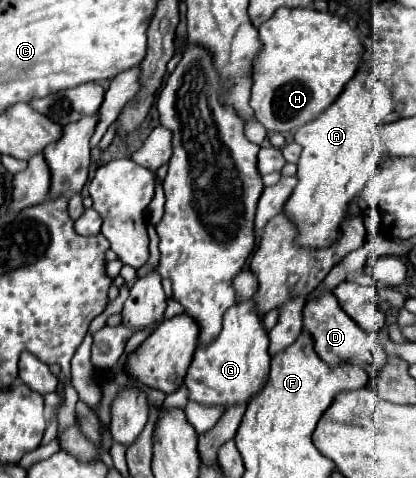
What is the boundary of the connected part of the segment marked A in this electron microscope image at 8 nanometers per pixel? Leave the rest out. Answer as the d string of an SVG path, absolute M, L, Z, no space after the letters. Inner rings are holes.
M377 40L373 41L371 58L359 68L335 104L295 132L295 142L303 146L303 152L297 164L299 184L285 202L285 212L297 222L297 228L301 228L297 236L299 244L313 248L331 244L337 238L337 228L347 212L347 204L361 192L369 174L377 170L383 154L379 132L385 124L385 116L393 112L393 72L393 60L389 60L389 54Z

